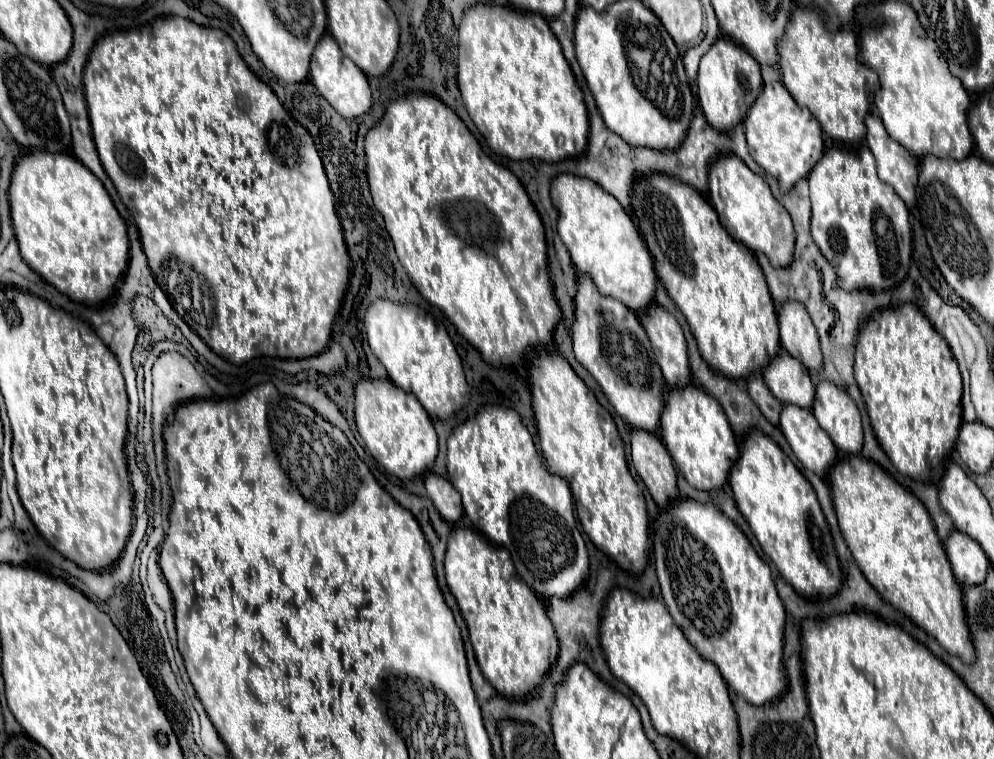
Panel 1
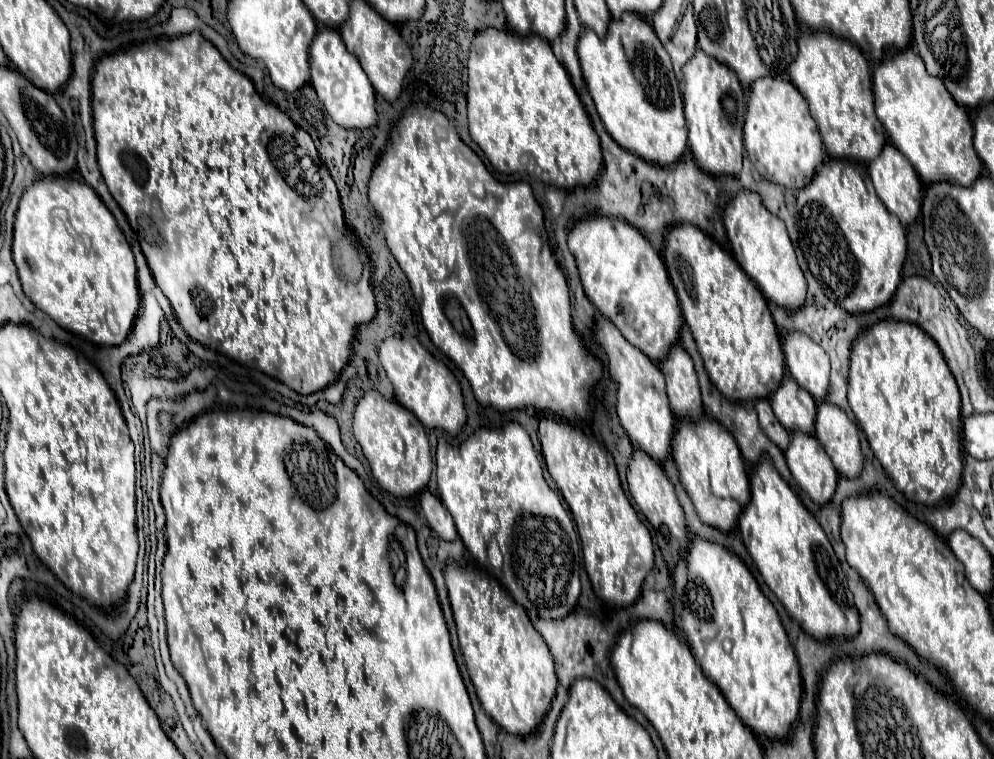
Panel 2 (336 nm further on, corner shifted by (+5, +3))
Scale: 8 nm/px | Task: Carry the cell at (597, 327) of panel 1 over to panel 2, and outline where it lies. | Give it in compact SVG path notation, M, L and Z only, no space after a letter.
M605 316L599 318L593 338L605 350L607 362L611 366L609 374L617 386L617 416L621 420L621 426L637 448L645 450L653 460L663 462L669 454L677 420L669 408L661 370L643 352L639 352L639 348L627 342L619 328L615 328L615 324L611 324L611 320L607 320Z

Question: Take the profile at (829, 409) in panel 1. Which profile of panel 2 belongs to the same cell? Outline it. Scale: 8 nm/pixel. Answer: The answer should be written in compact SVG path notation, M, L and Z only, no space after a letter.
M821 402L817 406L815 436L841 476L859 476L863 466L859 430L839 406L829 402Z

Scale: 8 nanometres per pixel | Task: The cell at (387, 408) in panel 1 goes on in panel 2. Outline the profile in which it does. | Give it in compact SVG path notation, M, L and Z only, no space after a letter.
M369 390L355 406L353 434L361 444L363 456L367 458L373 476L387 492L395 496L411 496L427 488L433 470L433 458L425 428L413 412L393 400L383 398L383 394L377 390Z

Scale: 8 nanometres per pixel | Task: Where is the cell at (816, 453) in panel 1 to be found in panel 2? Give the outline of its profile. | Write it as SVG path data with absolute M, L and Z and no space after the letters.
M791 432L791 444L785 450L785 458L803 492L807 492L813 502L827 504L835 494L839 474L819 440L815 440L815 436L803 436L803 432Z

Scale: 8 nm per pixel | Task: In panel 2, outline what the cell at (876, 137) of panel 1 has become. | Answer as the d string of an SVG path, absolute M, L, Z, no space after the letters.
M885 144L879 158L869 162L869 176L873 180L879 200L885 204L885 208L891 214L895 214L903 226L913 224L919 214L919 208L921 208L923 184L915 172L915 168L911 168L911 162L907 162L907 158L893 144Z

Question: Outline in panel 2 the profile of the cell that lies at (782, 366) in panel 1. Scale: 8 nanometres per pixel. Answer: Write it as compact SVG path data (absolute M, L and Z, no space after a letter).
M785 376L781 386L771 394L769 398L773 412L777 420L789 430L801 430L807 434L813 434L813 424L815 424L815 414L817 414L817 404L813 396L799 388L791 376Z

